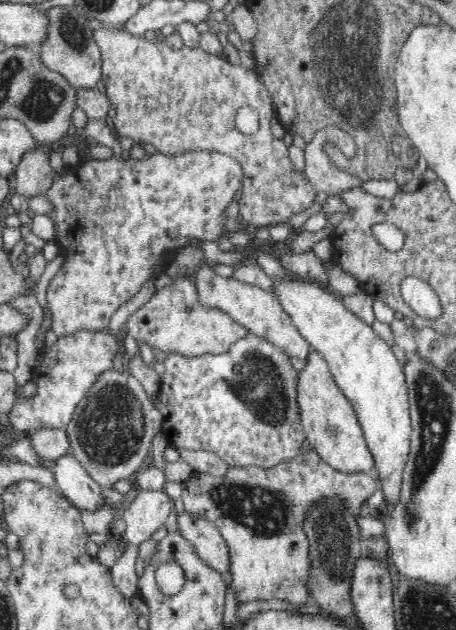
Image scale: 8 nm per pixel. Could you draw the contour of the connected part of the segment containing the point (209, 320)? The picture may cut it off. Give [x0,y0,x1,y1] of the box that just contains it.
[123,275,249,358]

